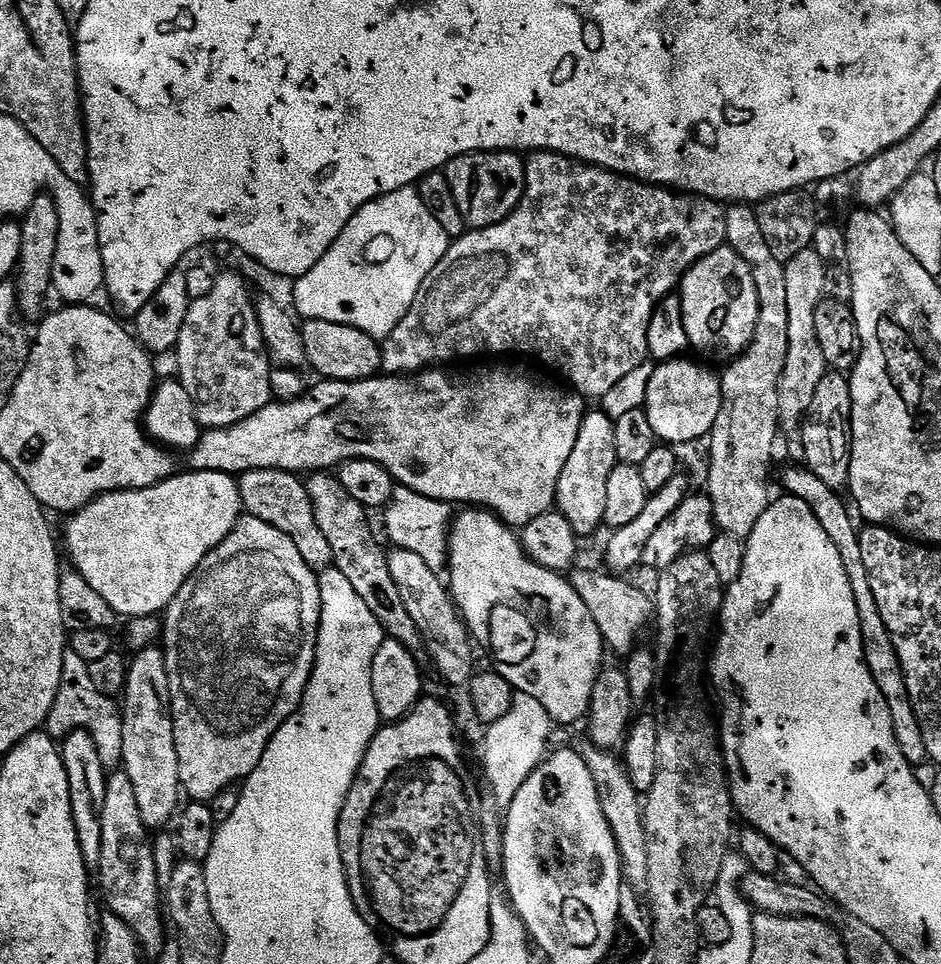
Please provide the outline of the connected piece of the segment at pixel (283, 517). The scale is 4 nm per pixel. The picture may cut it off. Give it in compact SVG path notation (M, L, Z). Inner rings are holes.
M250 470L239 477L238 483L240 503L247 515L257 516L262 522L286 534L298 546L299 553L311 568L323 570L332 564L330 542L326 542L326 538L322 538L322 530L318 530L308 489L299 475L282 470Z

